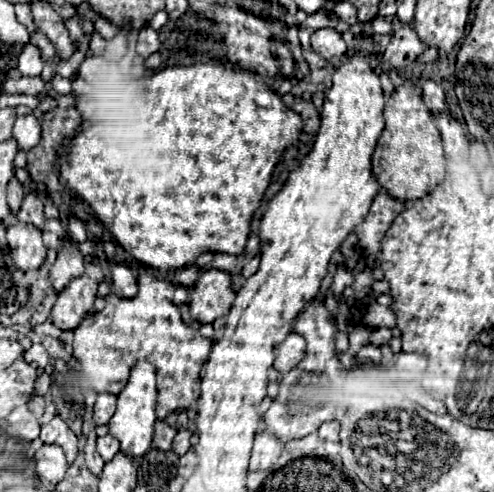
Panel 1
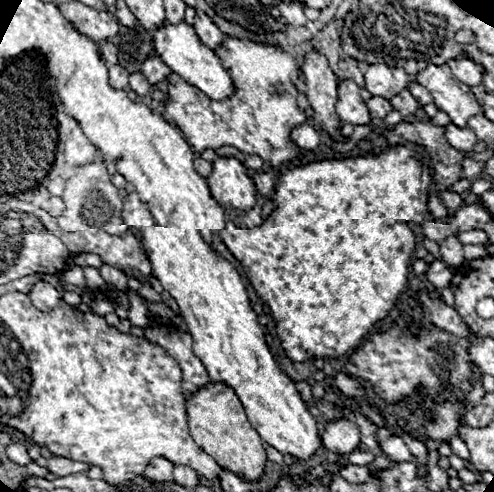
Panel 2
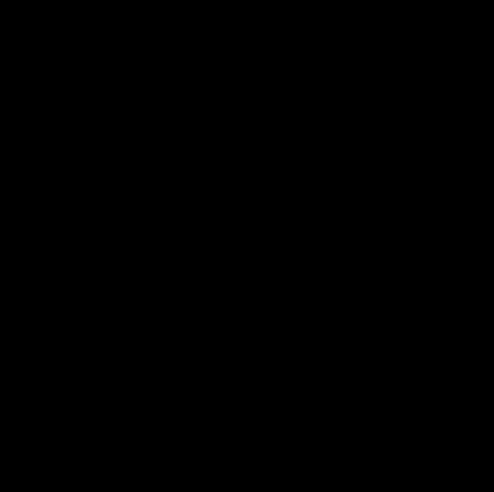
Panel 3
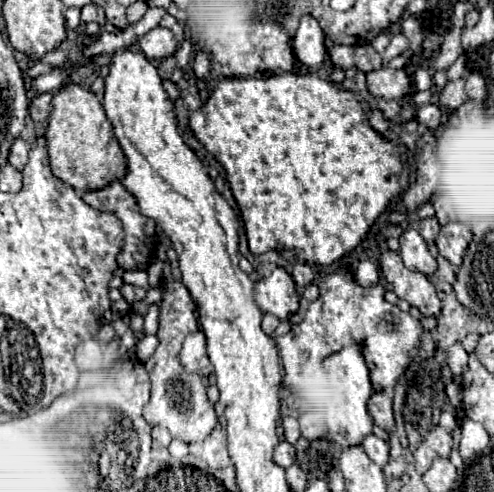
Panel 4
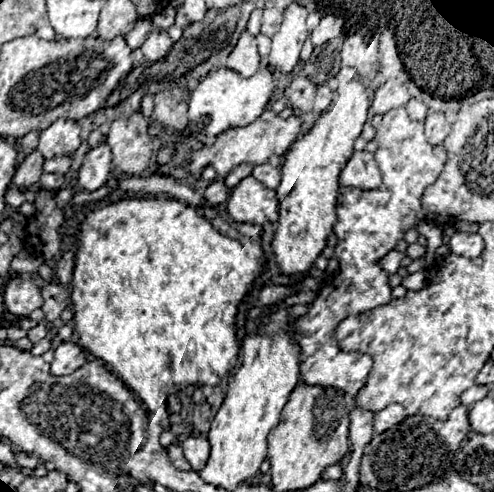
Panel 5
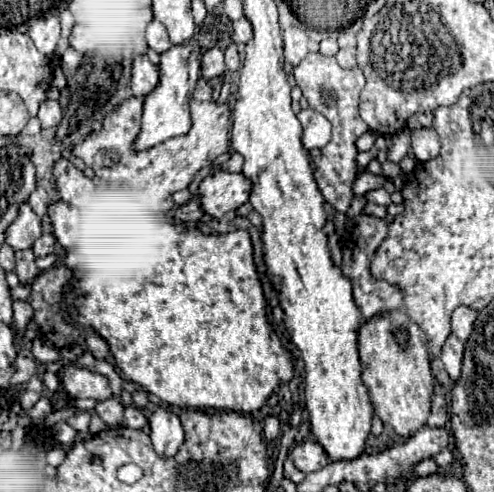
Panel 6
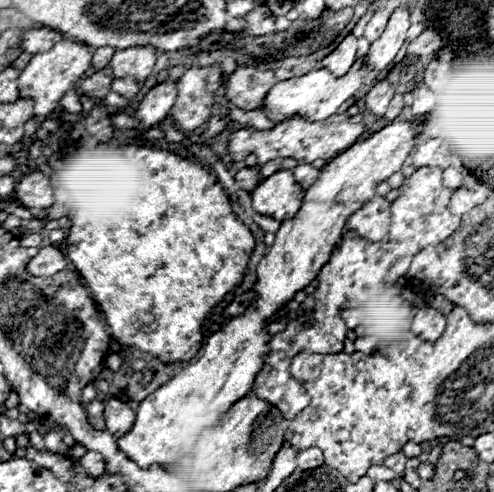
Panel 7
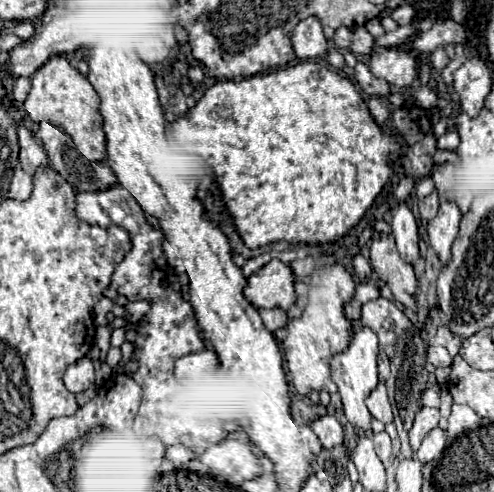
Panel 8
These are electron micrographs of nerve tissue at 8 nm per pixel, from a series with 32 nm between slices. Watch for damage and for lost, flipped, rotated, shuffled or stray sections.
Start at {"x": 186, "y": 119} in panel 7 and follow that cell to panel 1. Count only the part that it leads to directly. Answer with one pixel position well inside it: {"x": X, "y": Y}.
{"x": 69, "y": 310}

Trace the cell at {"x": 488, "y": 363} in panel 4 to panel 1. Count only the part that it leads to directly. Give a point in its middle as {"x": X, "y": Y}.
{"x": 1, "y": 352}

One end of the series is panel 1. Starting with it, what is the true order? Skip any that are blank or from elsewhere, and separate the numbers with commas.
1, 2, 4, 6, 8, 7, 5

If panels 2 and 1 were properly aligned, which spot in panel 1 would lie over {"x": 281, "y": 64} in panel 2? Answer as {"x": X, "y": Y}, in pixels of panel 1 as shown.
{"x": 86, "y": 339}

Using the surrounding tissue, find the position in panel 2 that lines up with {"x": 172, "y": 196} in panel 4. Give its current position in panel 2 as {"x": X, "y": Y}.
{"x": 222, "y": 339}

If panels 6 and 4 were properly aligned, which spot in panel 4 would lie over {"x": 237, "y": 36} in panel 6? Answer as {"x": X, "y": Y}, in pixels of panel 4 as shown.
{"x": 285, "y": 450}

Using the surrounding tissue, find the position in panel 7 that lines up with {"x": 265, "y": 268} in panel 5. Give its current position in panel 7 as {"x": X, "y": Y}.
{"x": 249, "y": 284}

